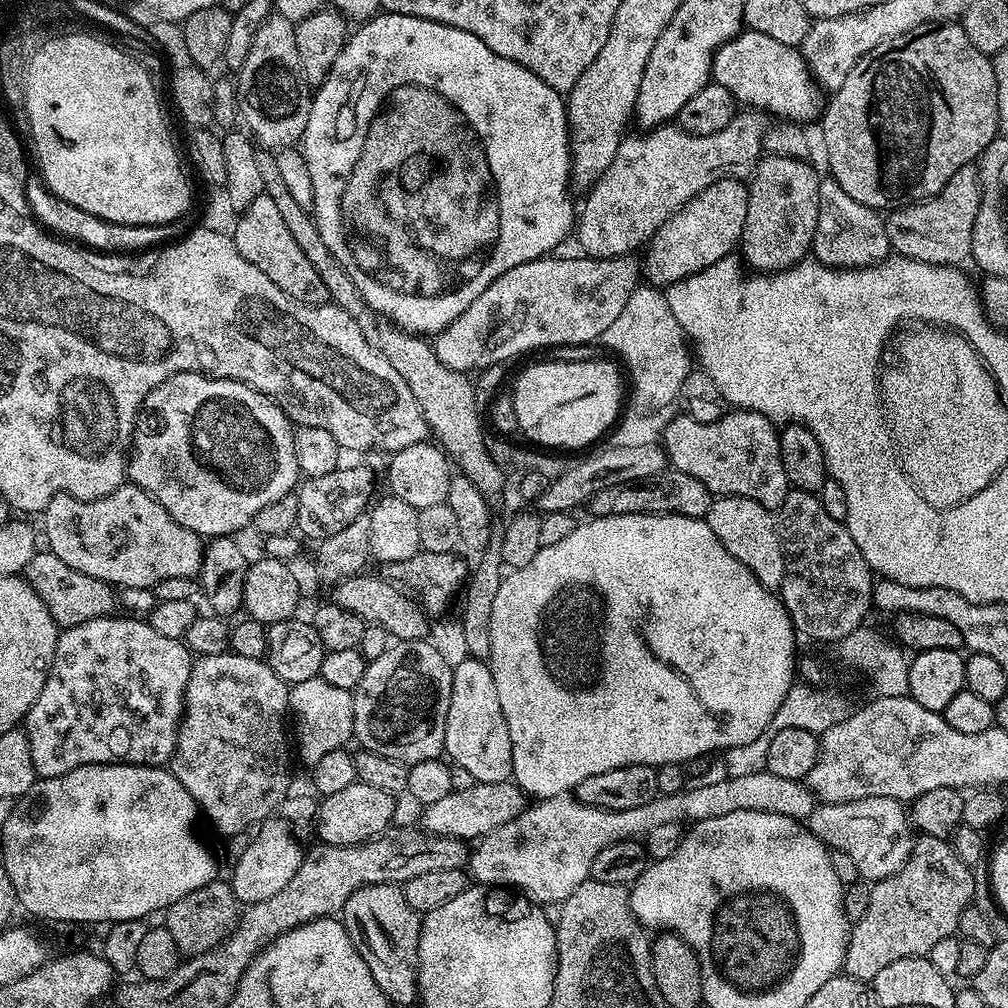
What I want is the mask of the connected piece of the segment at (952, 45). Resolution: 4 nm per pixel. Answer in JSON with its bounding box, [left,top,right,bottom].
[820,22,1000,210]

